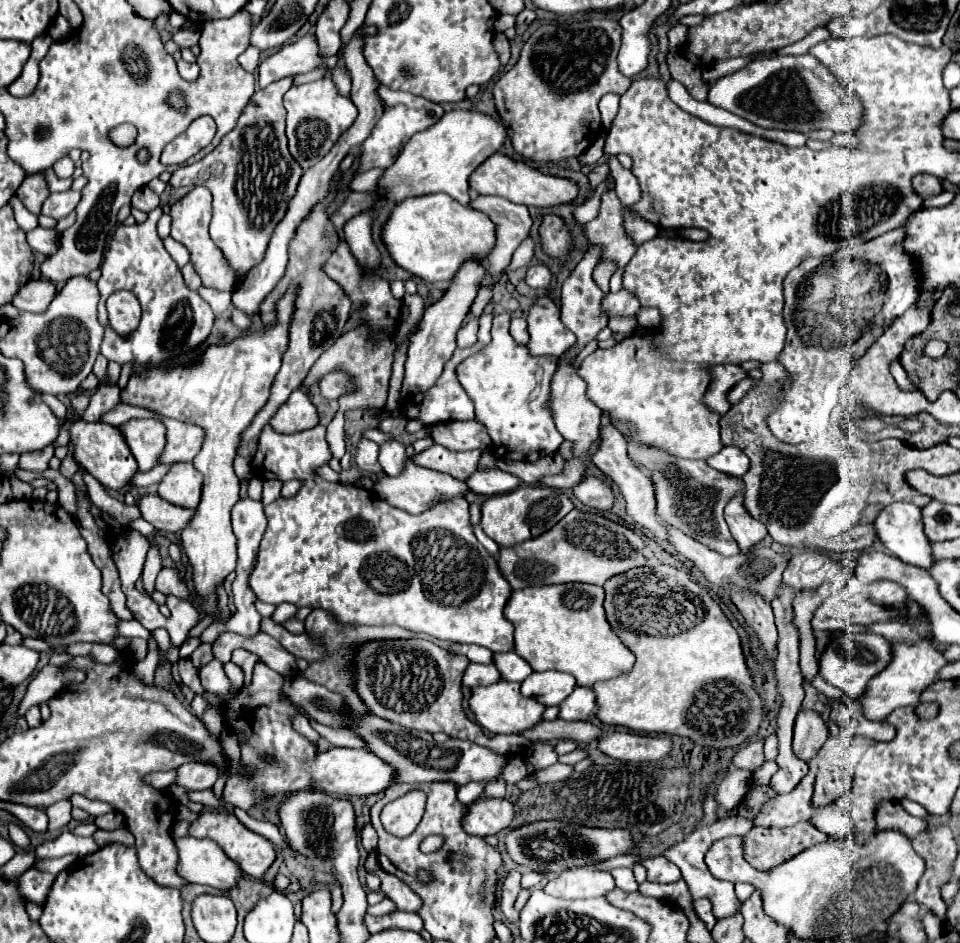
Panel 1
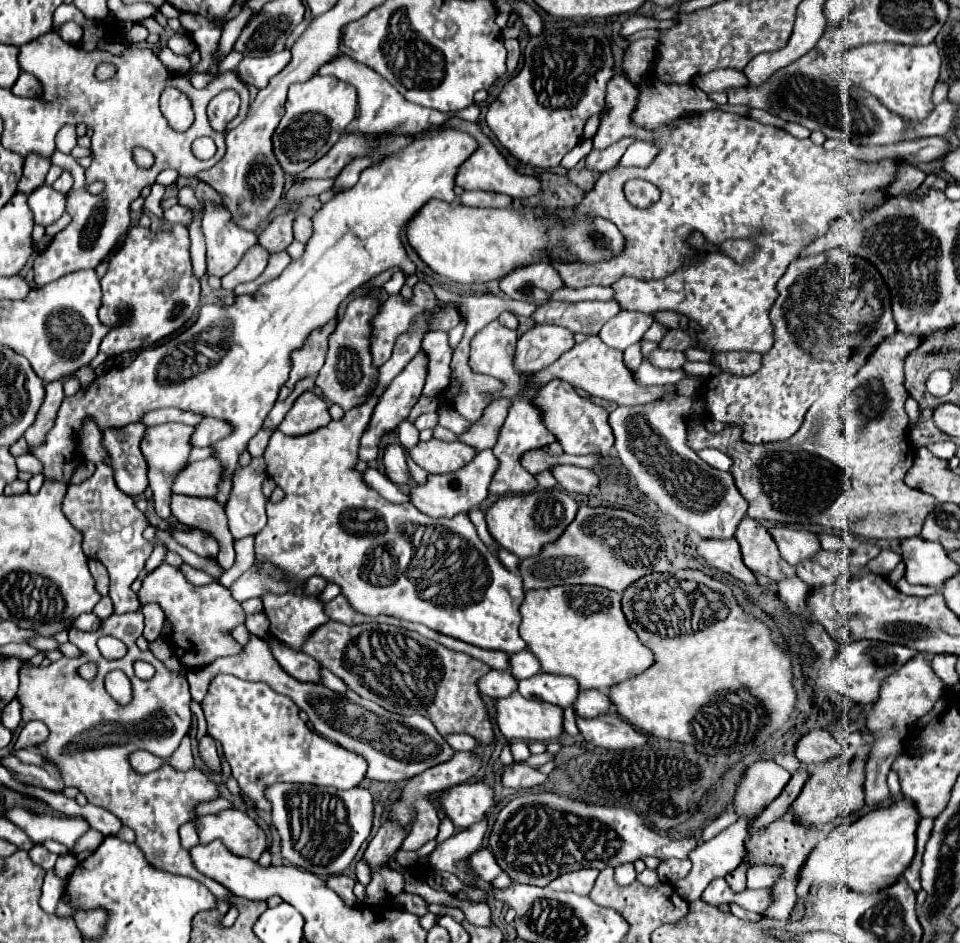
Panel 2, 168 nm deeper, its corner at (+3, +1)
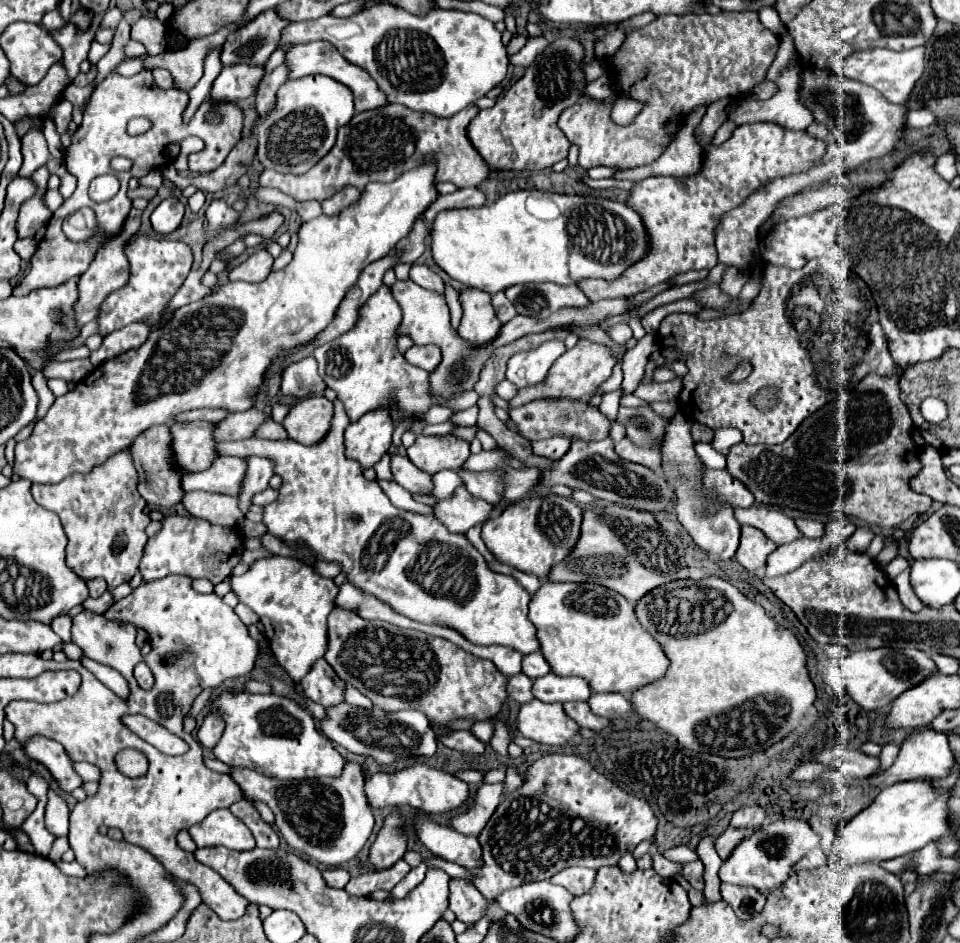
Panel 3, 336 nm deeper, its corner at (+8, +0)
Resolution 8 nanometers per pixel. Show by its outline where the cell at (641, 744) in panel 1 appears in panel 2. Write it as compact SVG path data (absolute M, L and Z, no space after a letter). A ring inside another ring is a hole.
M601 715L593 719L575 717L577 727L587 743L605 749L633 749L645 745L645 735L635 731L625 719L617 715Z

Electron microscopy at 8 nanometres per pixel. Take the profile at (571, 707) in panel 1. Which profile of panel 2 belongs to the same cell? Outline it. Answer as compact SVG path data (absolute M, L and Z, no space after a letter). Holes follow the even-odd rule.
M589 689L589 691L579 693L579 699L575 701L575 711L577 711L577 715L591 719L591 717L599 717L599 715L607 713L611 705L613 703L609 701L609 695L601 693L597 689Z

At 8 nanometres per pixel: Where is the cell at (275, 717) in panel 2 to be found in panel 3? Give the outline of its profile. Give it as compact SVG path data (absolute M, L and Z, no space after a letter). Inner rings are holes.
M222 690L210 702L210 712L220 714L226 724L213 754L228 766L250 768L281 780L336 778L344 770L344 756L324 734L318 732L314 718L288 698L276 694L250 694L244 690ZM222 742L228 742L228 746L222 746Z

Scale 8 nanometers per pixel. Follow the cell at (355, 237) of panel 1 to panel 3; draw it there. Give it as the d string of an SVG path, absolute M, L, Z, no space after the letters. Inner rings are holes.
M426 162L404 172L394 182L366 184L360 198L340 214L324 214L300 226L298 246L286 268L270 272L260 284L228 282L220 286L218 292L176 310L166 324L152 328L148 340L140 348L104 362L80 380L74 390L56 398L48 414L34 424L30 438L16 444L14 472L28 478L32 484L58 484L66 476L76 472L86 474L96 464L102 464L106 456L126 450L128 442L146 428L172 422L172 418L180 414L180 408L224 408L228 412L254 408L258 388L264 384L272 364L280 356L314 340L316 334L334 320L344 294L356 284L360 272L368 264L390 256L396 244L408 236L418 216L438 198L434 176L436 164Z

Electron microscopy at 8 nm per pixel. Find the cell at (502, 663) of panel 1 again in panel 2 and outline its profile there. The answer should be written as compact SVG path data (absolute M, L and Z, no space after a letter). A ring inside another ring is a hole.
M519 651L515 655L511 655L511 665L509 665L513 677L517 677L519 681L525 677L533 677L541 671L541 665L537 661L537 657L531 651Z

